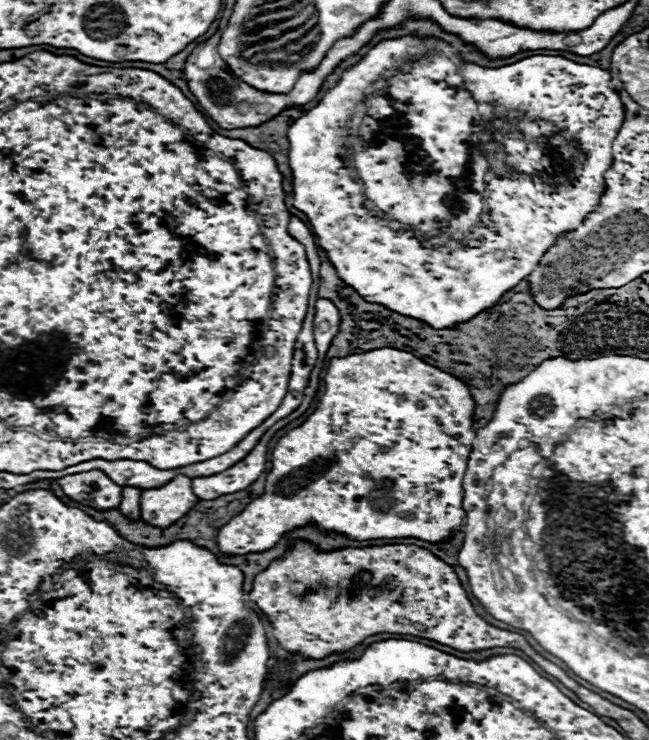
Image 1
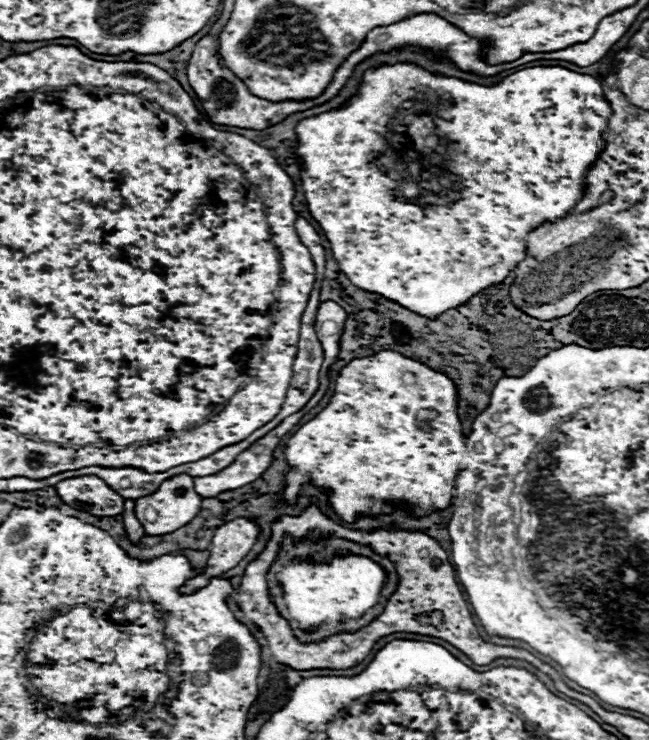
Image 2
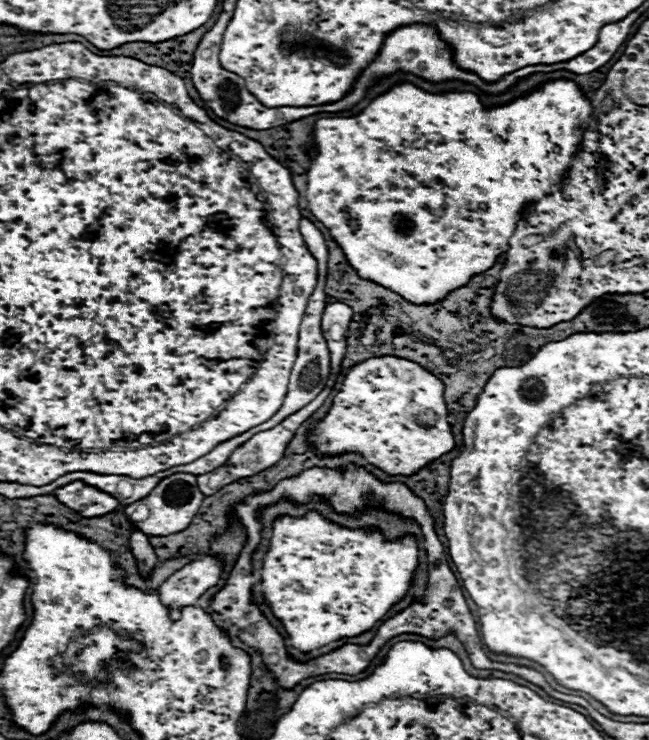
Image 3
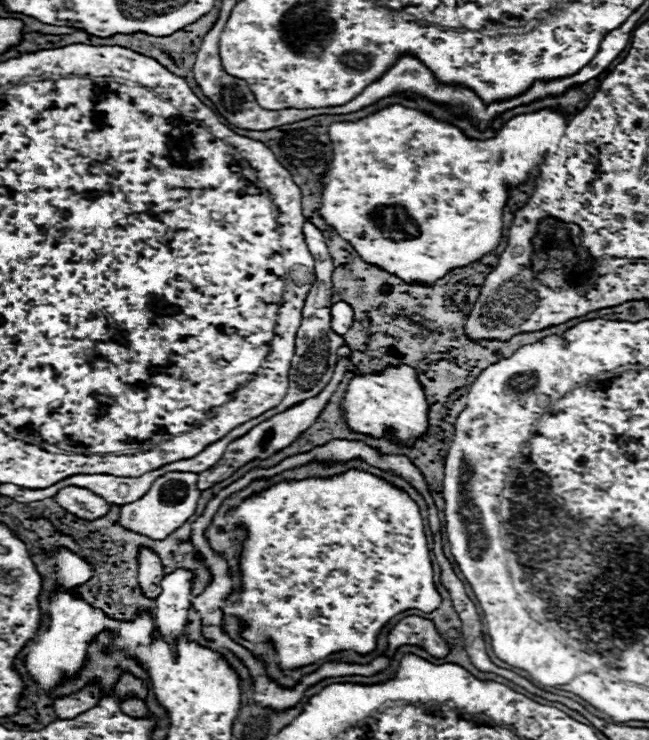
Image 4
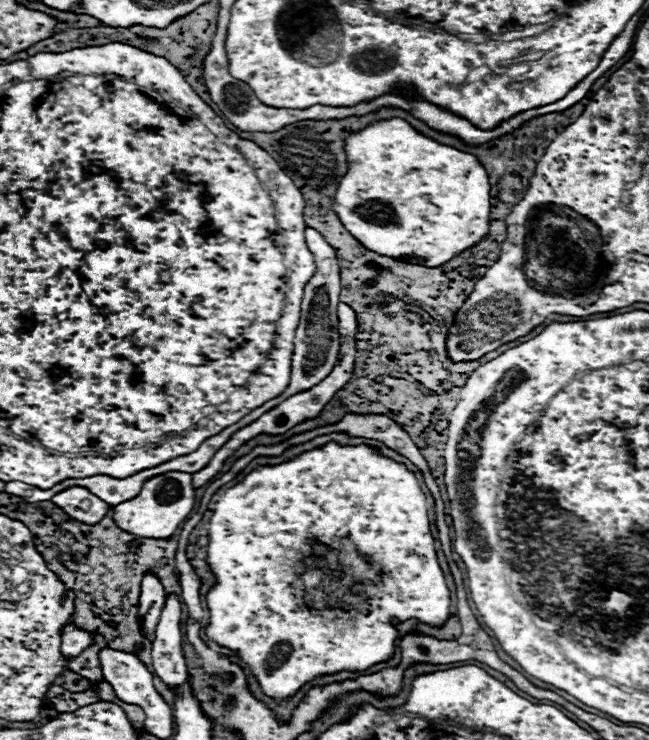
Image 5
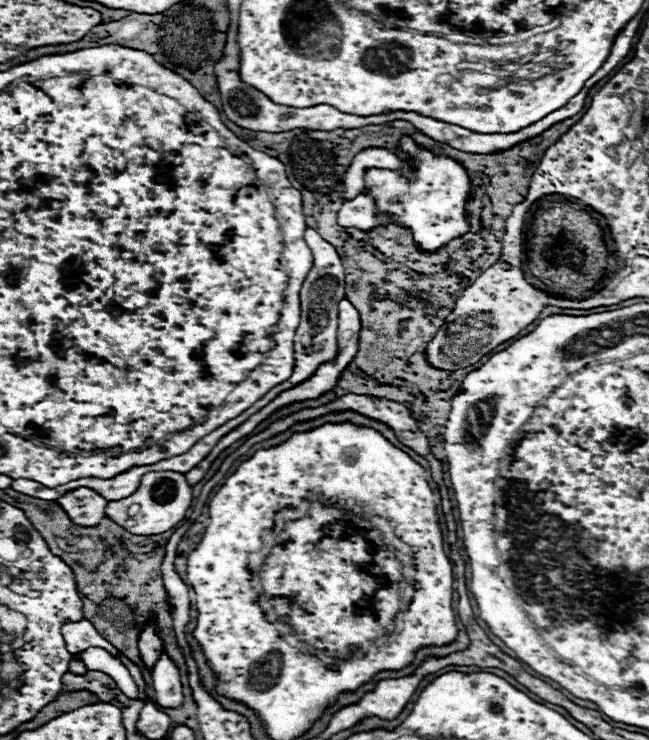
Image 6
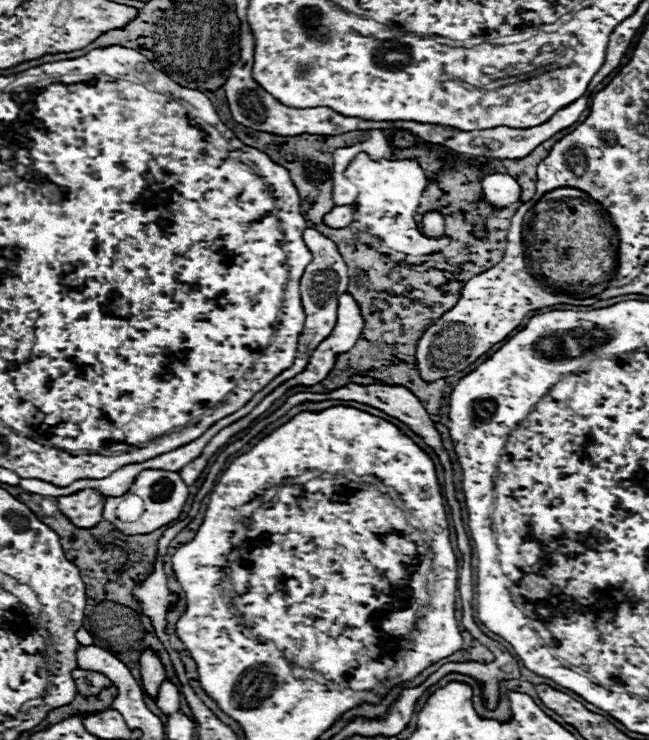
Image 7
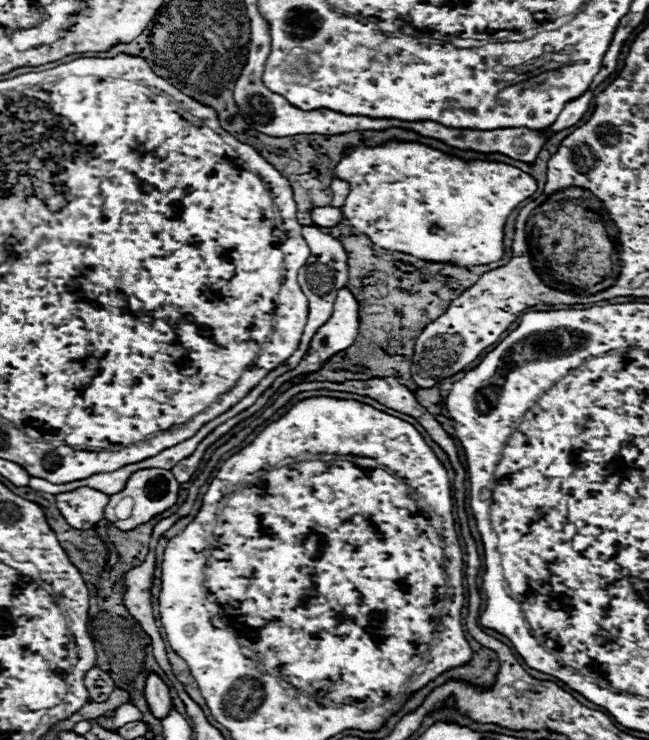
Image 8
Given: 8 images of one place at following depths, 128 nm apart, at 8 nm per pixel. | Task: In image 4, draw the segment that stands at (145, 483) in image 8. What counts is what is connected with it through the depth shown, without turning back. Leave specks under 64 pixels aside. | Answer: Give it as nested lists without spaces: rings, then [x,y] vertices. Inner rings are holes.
[[[168,472],[160,476],[150,490],[136,502],[120,506],[120,524],[136,534],[148,536],[152,540],[164,540],[174,530],[178,530],[196,510],[200,490],[196,488],[198,476],[192,472]]]

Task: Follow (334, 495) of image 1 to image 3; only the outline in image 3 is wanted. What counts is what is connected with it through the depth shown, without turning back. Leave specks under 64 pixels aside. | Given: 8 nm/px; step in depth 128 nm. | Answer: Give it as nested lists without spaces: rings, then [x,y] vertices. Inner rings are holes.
[[[396,356],[368,358],[364,364],[356,364],[348,370],[342,390],[336,394],[328,416],[316,428],[314,442],[318,454],[360,452],[370,464],[392,476],[410,476],[430,460],[436,460],[456,448],[450,424],[446,422],[446,414],[448,410],[444,404],[444,384],[434,374],[416,362]],[[204,556],[200,560],[192,560],[160,584],[160,602],[170,610],[172,620],[180,618],[184,606],[194,606],[210,586],[216,586],[222,566],[224,564],[220,560]]]

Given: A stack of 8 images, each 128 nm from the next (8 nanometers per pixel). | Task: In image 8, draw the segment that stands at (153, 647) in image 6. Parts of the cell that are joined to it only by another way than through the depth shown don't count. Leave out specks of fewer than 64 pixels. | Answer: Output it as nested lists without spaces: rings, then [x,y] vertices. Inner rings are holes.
[[[150,674],[146,680],[146,704],[150,708],[150,712],[154,714],[154,718],[162,720],[168,716],[168,712],[172,710],[172,698],[170,698],[170,690],[168,686],[156,676]]]

